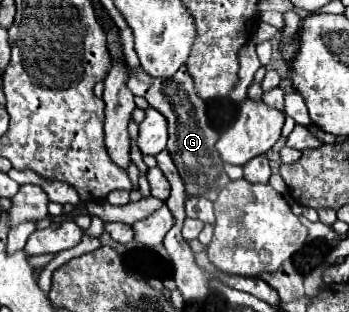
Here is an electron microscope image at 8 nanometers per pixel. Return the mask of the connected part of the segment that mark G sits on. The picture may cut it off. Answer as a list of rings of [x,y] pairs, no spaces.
[[[183,65],[171,79],[153,79],[147,73],[131,73],[129,79],[129,91],[133,95],[141,95],[149,101],[151,107],[161,111],[169,123],[169,143],[167,151],[171,153],[181,179],[185,181],[187,197],[199,195],[209,197],[211,201],[217,197],[223,185],[229,183],[229,177],[223,171],[223,161],[215,149],[217,133],[207,125],[205,115],[205,101],[193,99],[193,77],[187,71],[187,65]]]

